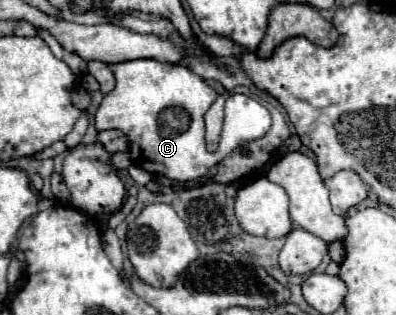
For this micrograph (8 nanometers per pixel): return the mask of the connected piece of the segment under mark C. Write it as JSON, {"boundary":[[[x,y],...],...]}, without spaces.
{"boundary":[[[129,60],[109,68],[117,84],[95,114],[97,130],[121,130],[129,138],[133,164],[151,174],[163,174],[179,182],[203,178],[217,164],[215,152],[207,152],[203,138],[203,116],[215,102],[215,90],[185,64]]]}

